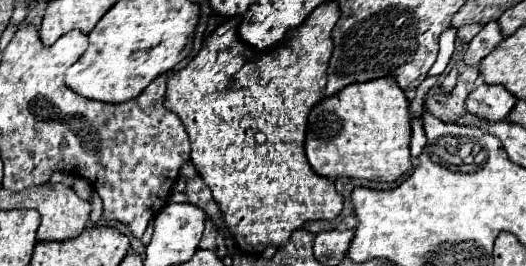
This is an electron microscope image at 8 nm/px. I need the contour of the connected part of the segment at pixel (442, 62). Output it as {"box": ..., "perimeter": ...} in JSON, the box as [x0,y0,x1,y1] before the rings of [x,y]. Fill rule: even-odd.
{"box":[428,27,457,76],"perimeter":[[[451,27],[450,29],[444,31],[440,36],[440,49],[437,56],[437,60],[428,72],[428,76],[440,75],[449,64],[452,58],[452,54],[455,50],[456,33],[457,30]]]}

